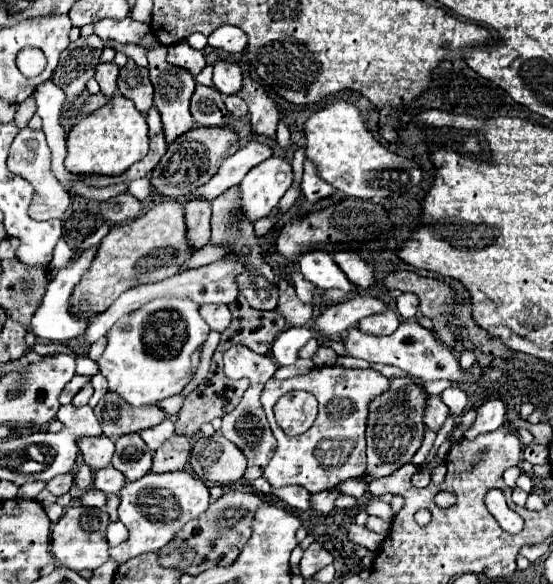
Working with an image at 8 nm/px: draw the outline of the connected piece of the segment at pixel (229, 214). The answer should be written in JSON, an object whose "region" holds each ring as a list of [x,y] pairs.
{"region":[[[232,186],[224,194],[220,194],[216,200],[212,200],[210,244],[230,248],[228,258],[236,258],[236,260],[240,258],[240,262],[244,264],[244,272],[236,276],[236,284],[238,284],[240,294],[248,300],[248,304],[252,304],[256,310],[274,310],[276,304],[278,304],[278,286],[274,282],[276,278],[274,278],[274,272],[272,272],[270,264],[264,260],[260,238],[256,236],[252,222],[248,222],[248,218],[242,214],[240,186]]]}

